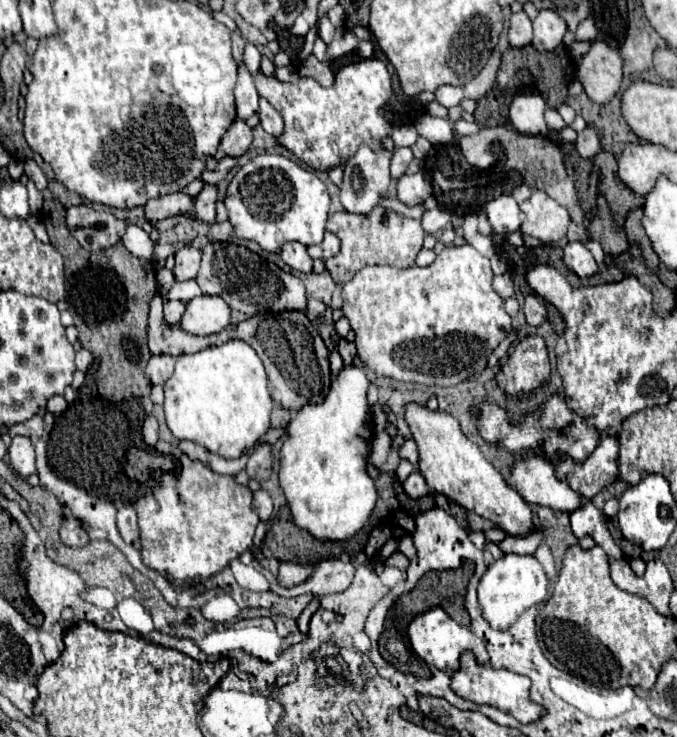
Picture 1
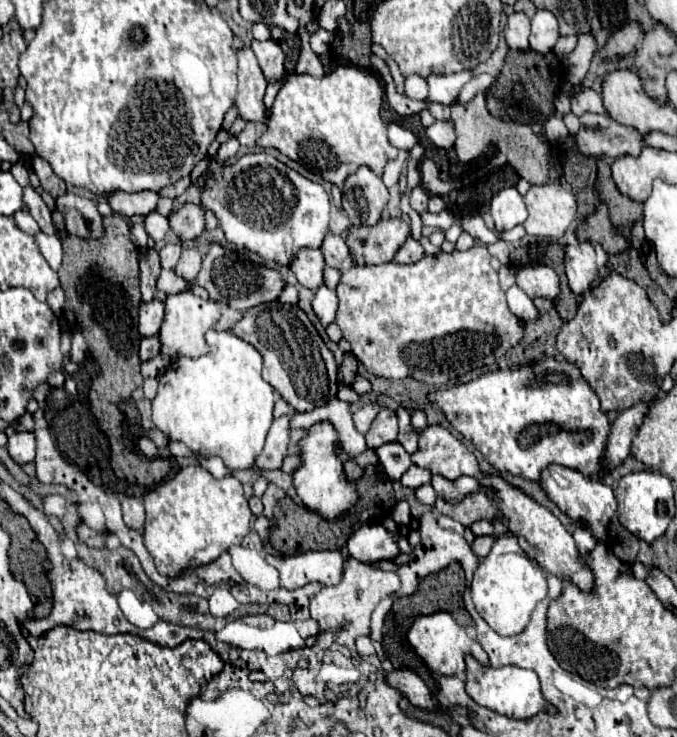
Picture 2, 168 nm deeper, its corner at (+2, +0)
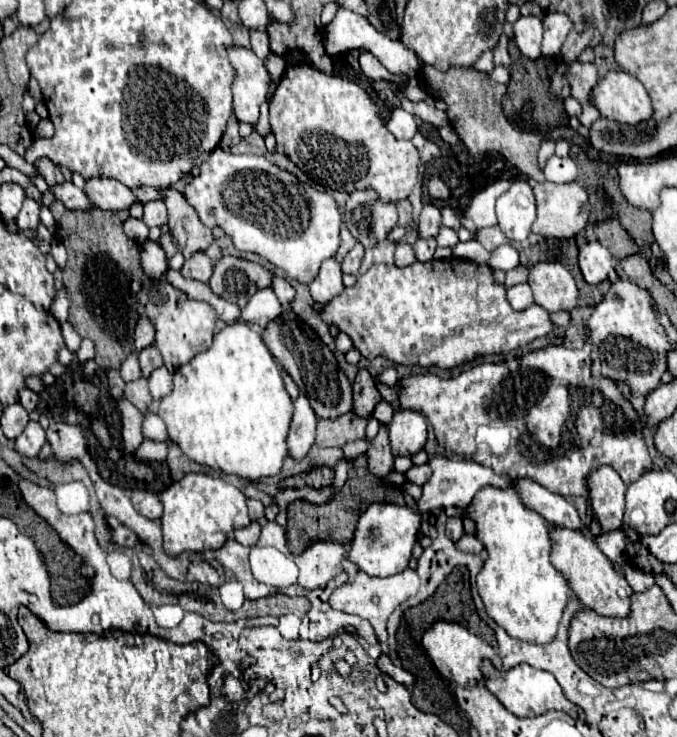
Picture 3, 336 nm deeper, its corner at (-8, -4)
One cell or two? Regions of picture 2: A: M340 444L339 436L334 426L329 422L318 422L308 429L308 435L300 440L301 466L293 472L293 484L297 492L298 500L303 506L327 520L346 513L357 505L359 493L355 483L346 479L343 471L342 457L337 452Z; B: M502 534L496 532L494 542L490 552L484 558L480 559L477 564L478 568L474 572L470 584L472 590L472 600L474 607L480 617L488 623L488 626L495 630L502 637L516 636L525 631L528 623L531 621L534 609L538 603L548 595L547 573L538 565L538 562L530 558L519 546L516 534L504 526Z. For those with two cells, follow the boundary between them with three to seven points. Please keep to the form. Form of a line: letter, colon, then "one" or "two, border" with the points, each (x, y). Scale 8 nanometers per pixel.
A: one
B: one

